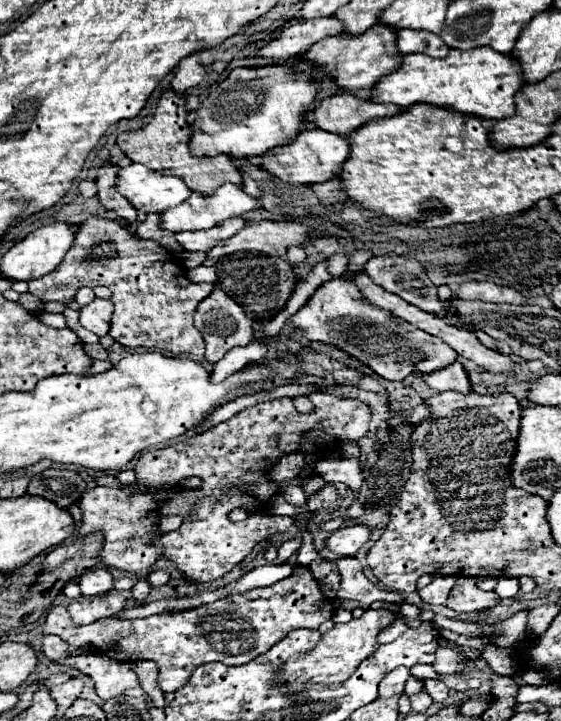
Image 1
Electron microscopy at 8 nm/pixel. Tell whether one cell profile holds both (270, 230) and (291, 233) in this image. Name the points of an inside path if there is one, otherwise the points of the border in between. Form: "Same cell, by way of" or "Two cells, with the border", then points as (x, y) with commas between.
Same cell, by way of (281, 231)

